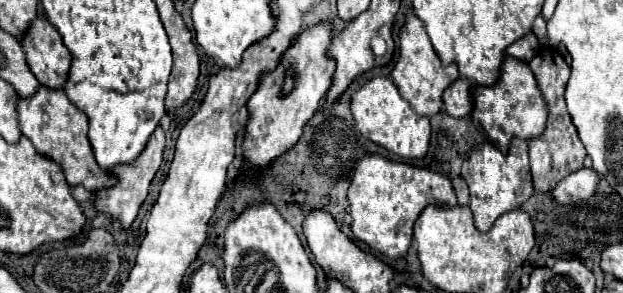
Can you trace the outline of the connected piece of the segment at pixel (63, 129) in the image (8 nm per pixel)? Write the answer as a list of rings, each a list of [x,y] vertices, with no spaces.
[[[39,86],[37,94],[17,102],[17,116],[23,136],[27,136],[41,154],[55,158],[55,162],[63,166],[65,180],[69,184],[83,184],[89,192],[115,184],[115,178],[101,170],[95,162],[91,144],[87,140],[87,114],[83,114],[63,90]]]

